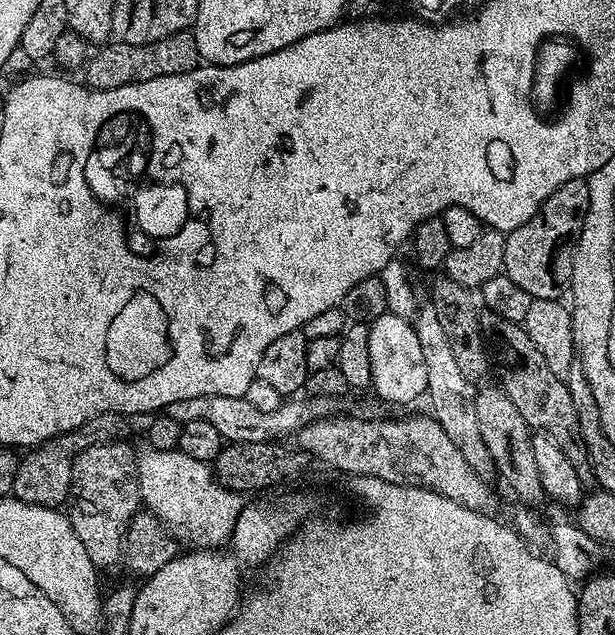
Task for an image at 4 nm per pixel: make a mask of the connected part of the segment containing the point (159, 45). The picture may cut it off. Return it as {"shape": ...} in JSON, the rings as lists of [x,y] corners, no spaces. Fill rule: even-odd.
{"shape":[[[191,30],[179,31],[170,37],[162,37],[146,45],[126,45],[119,41],[109,42],[101,46],[92,60],[87,60],[88,68],[82,76],[87,86],[96,91],[102,89],[118,89],[118,85],[130,85],[150,81],[161,73],[186,73],[193,71],[201,62],[200,50],[196,44],[196,36]]]}

